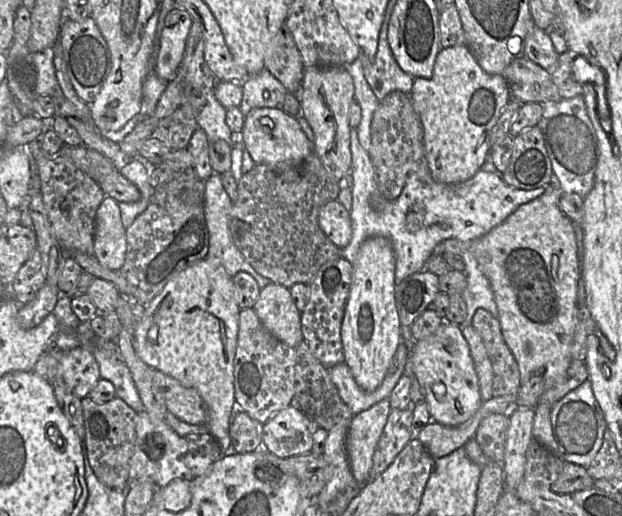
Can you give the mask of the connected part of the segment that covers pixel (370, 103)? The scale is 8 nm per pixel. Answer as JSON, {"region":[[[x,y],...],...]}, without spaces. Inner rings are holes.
{"region":[[[359,58],[352,63],[344,66],[350,74],[354,84],[354,100],[359,104],[361,109],[361,120],[356,129],[350,127],[350,150],[351,150],[351,169],[354,179],[352,185],[352,209],[350,210],[350,218],[352,223],[352,239],[350,243],[342,249],[342,257],[347,259],[351,264],[354,263],[358,250],[367,238],[383,237],[387,239],[393,249],[395,256],[395,284],[398,285],[406,277],[426,269],[428,258],[436,252],[438,245],[447,239],[455,238],[462,242],[469,242],[478,239],[493,228],[505,221],[519,206],[526,204],[540,197],[546,190],[546,187],[539,187],[534,190],[524,190],[515,188],[507,184],[501,174],[497,172],[493,162],[487,159],[480,170],[469,180],[456,184],[443,184],[436,181],[426,183],[419,179],[416,174],[410,174],[407,177],[406,184],[395,200],[383,201],[383,209],[374,210],[370,205],[370,197],[373,194],[380,194],[376,183],[376,175],[371,158],[368,154],[370,150],[370,124],[372,116],[378,107],[379,100],[375,97],[365,80],[363,68]],[[425,209],[423,218],[418,224],[407,225],[407,215],[411,212],[417,213],[417,210]]]}

